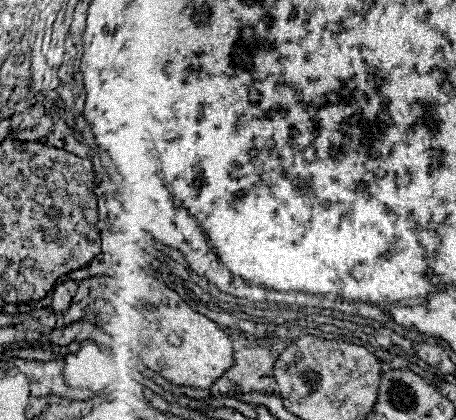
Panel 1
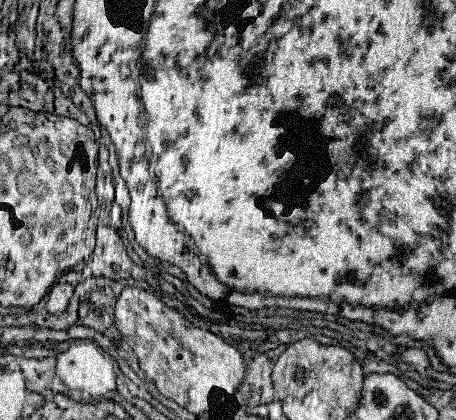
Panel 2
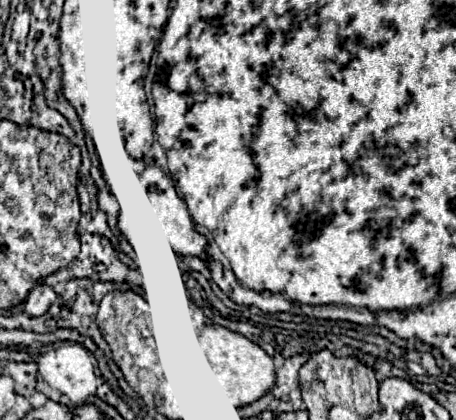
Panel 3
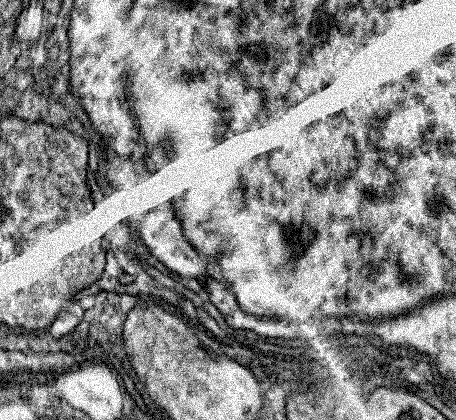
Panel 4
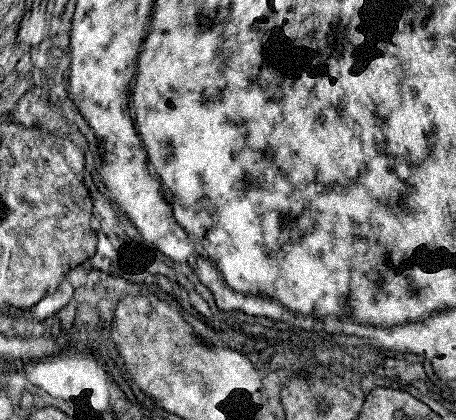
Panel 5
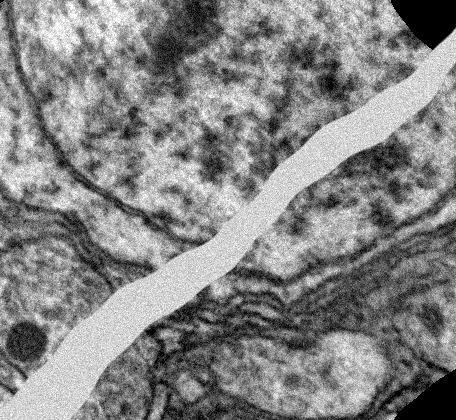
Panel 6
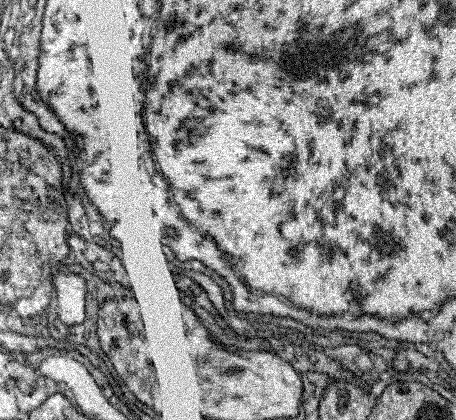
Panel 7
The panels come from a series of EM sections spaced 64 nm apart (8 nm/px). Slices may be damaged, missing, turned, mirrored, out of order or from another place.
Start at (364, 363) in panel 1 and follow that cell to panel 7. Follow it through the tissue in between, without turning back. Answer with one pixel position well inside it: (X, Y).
(343, 412)

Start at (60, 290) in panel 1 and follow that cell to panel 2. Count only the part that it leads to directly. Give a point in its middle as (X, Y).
(59, 298)

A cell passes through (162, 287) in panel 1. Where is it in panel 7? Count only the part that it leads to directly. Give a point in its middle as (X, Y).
(241, 387)

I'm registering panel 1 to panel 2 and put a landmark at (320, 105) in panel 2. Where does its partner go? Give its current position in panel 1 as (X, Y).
(318, 98)

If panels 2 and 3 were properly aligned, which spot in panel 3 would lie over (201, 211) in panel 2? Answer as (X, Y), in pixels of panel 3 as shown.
(224, 209)

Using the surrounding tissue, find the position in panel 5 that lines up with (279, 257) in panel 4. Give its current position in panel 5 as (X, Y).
(275, 240)

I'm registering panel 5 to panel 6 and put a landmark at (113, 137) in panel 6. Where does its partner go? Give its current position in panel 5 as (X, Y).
(188, 99)

